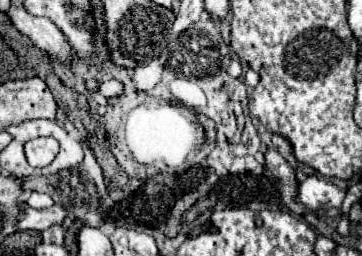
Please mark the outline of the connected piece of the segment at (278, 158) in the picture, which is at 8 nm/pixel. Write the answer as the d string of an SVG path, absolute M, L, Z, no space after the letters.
M269 147L269 149L265 151L265 163L267 163L267 169L269 169L269 171L275 171L279 165L283 165L283 163L287 163L287 161L283 159L283 155L281 155L275 147Z

